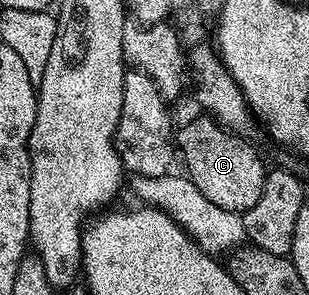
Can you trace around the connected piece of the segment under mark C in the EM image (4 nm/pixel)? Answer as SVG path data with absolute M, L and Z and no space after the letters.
M199 114L196 120L189 121L183 128L181 164L183 160L184 166L187 167L184 168L185 174L191 179L193 186L197 186L197 190L201 190L201 194L205 194L205 198L209 198L209 202L221 206L221 210L233 210L242 214L249 210L249 206L254 206L257 198L261 198L261 188L265 186L268 169L263 168L263 160L251 143L250 139L227 131L226 128L221 127L216 120L212 120L206 114Z

